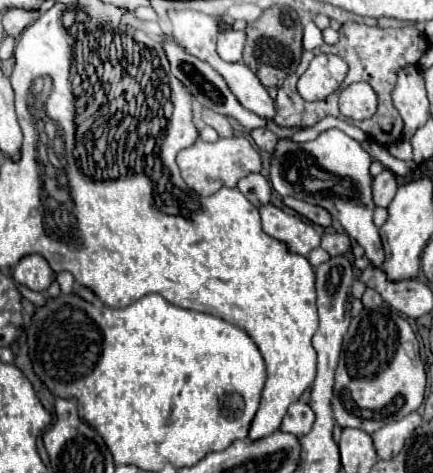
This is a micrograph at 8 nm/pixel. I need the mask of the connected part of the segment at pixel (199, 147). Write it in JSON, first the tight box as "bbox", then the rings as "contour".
{"bbox":[176,135,262,197],"contour":[[[242,135],[228,137],[228,139],[218,139],[214,143],[196,141],[192,147],[178,153],[176,163],[180,167],[184,183],[190,189],[194,189],[198,195],[204,195],[204,197],[216,193],[222,187],[236,187],[238,179],[242,179],[248,173],[258,173],[262,169],[258,151]]]}

